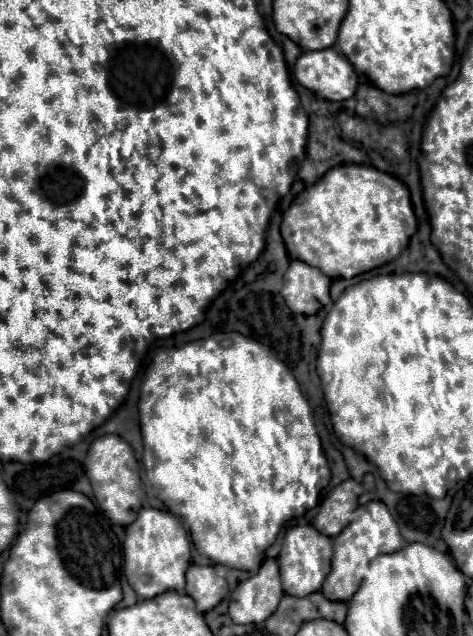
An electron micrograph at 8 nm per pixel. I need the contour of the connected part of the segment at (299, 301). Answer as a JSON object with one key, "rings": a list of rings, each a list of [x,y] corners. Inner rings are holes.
{"rings":[[[292,260],[284,274],[282,296],[292,312],[316,314],[322,306],[330,304],[330,278],[318,268],[302,260]]]}

